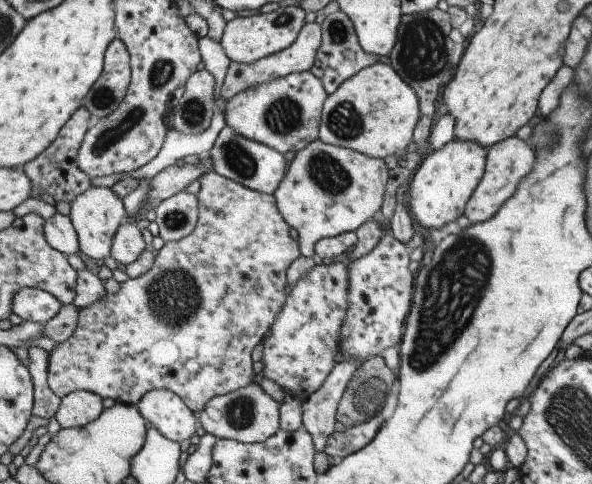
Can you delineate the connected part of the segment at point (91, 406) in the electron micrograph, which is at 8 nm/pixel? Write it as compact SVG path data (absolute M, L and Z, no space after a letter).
M76 390L61 398L55 418L62 428L81 428L94 421L103 411L103 399L86 390Z

